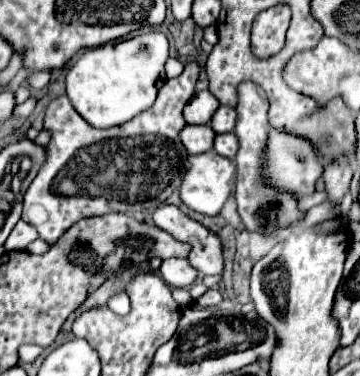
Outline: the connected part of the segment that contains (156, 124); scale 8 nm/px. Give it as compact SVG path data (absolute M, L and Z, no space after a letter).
M189 62L183 70L181 76L169 78L163 88L157 94L155 104L137 114L133 120L113 126L107 130L97 130L89 126L77 110L73 110L73 104L69 98L57 96L45 112L45 128L51 130L51 142L49 142L49 158L45 166L39 170L37 178L31 182L29 190L25 192L23 200L23 220L31 226L37 228L39 238L45 238L49 244L55 244L57 238L79 218L87 216L101 216L109 212L125 212L125 214L135 214L139 210L151 210L157 208L157 202L165 202L179 186L181 178L185 176L187 170L187 150L181 146L179 132L185 126L183 118L183 108L185 104L193 98L195 94L195 84L199 80L201 66L199 62Z

